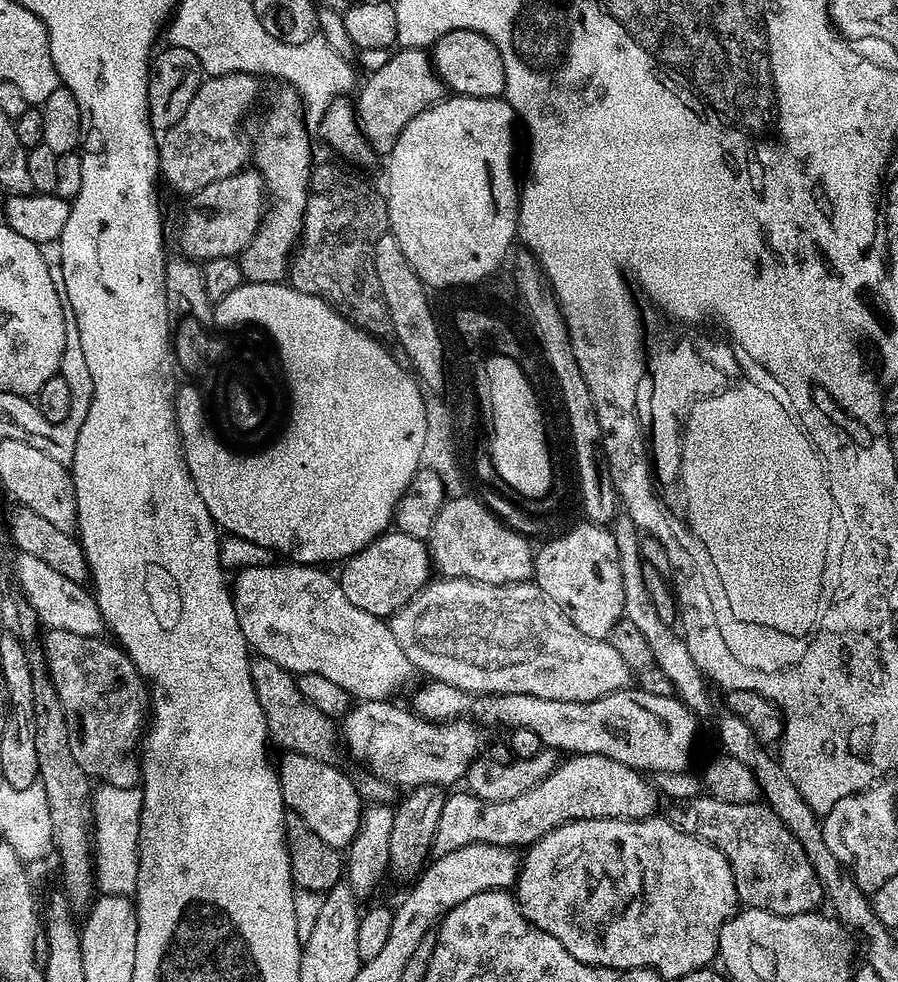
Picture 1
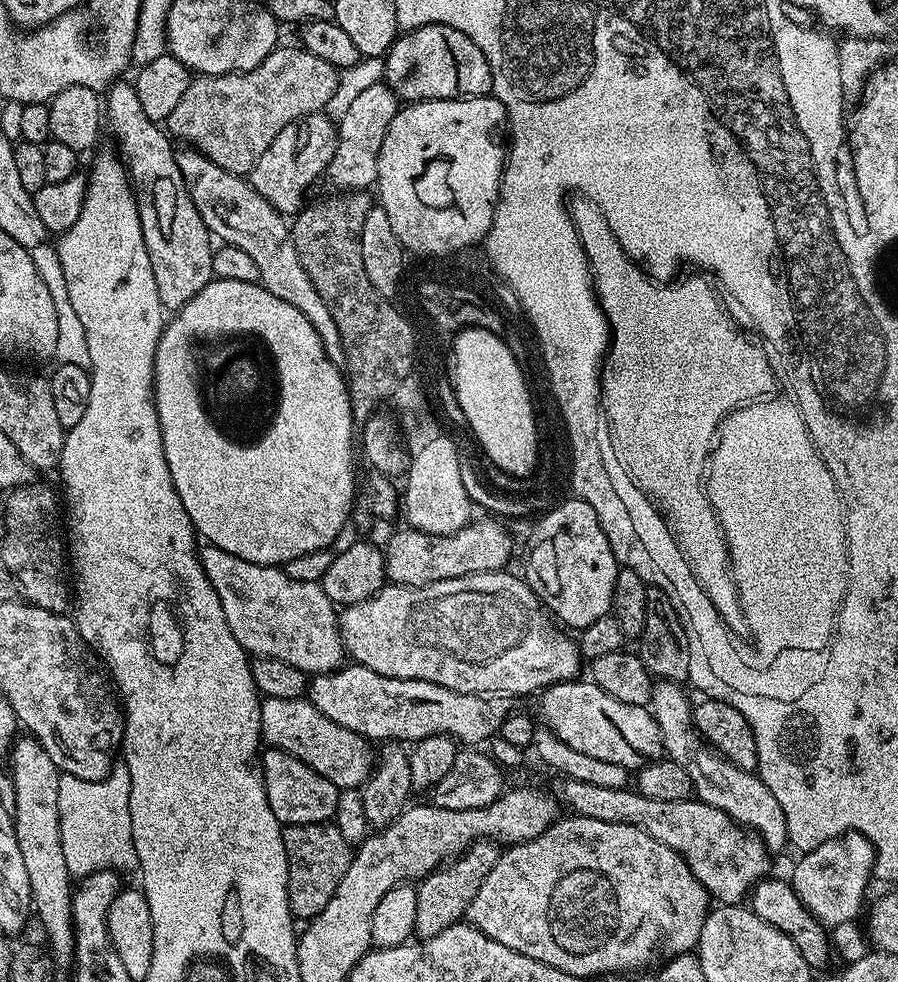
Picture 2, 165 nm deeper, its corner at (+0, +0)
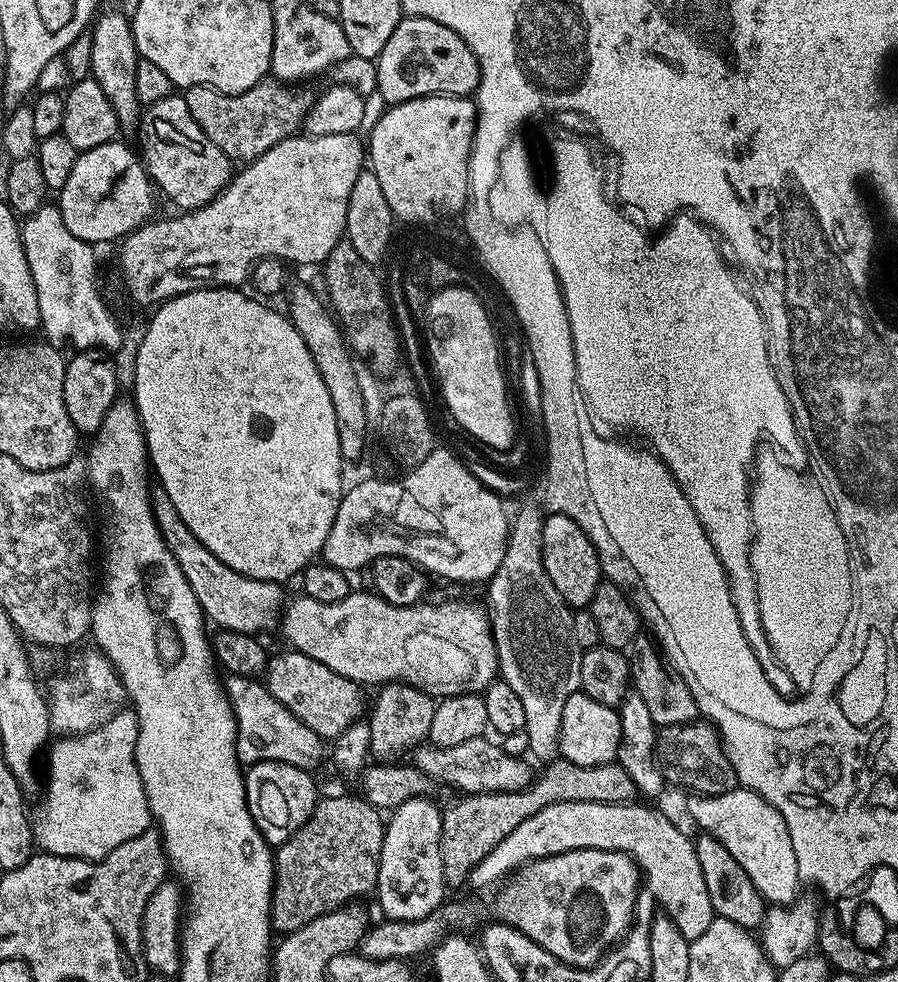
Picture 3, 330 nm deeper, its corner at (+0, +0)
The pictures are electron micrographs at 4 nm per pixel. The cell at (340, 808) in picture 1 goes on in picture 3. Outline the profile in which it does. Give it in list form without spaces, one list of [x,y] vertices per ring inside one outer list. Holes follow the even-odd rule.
[[[258,762],[244,772],[246,802],[262,838],[270,846],[279,846],[295,834],[312,816],[318,795],[313,773],[306,768],[290,766],[286,762]]]

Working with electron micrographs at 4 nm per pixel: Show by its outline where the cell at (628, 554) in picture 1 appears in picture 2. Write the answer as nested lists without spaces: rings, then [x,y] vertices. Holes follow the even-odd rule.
[[[656,682],[652,685],[650,711],[658,722],[667,759],[678,762],[678,766],[690,774],[695,799],[722,810],[740,827],[755,832],[768,847],[769,853],[782,851],[789,839],[786,814],[782,806],[778,806],[778,798],[770,794],[770,786],[766,786],[756,772],[747,772],[734,766],[701,736],[692,720],[693,701],[688,701],[682,689],[679,683]]]

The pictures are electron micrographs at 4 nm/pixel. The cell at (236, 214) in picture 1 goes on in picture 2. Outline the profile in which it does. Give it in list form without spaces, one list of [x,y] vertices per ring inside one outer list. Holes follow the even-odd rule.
[[[311,112],[301,120],[290,122],[266,146],[266,154],[258,158],[258,162],[250,173],[250,183],[254,190],[258,192],[281,214],[296,214],[305,207],[306,199],[304,195],[308,192],[308,187],[315,182],[319,176],[323,177],[328,171],[330,162],[336,153],[336,137],[338,135],[338,124],[332,116],[324,112]]]

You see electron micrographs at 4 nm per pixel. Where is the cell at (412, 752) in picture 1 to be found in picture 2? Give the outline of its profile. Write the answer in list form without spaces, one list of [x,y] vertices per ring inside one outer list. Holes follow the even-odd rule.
[[[307,698],[265,699],[260,706],[260,735],[265,745],[280,748],[306,762],[310,770],[318,770],[322,778],[330,778],[341,790],[360,788],[372,775],[374,748],[370,741],[354,730],[346,730],[346,726],[338,726],[338,722],[330,722]]]

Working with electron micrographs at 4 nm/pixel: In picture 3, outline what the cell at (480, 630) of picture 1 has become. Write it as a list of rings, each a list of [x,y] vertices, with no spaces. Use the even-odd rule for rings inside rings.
[[[353,591],[342,602],[319,604],[314,598],[300,594],[297,600],[287,601],[282,612],[282,628],[288,639],[287,647],[301,652],[350,678],[358,685],[383,686],[393,682],[412,684],[434,698],[461,696],[467,692],[483,693],[497,679],[496,643],[492,637],[492,621],[485,609],[468,600],[444,600],[441,604],[421,602],[412,606],[394,606],[382,597]]]

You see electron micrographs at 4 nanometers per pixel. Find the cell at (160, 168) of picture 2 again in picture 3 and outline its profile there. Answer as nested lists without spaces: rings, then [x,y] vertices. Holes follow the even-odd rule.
[[[119,7],[112,8],[109,12],[101,11],[95,17],[90,31],[93,36],[93,45],[90,53],[90,78],[102,86],[102,94],[110,98],[110,102],[116,111],[116,117],[120,123],[120,132],[135,133],[137,131],[142,113],[142,105],[138,98],[136,77],[134,70],[138,70],[140,53],[136,50],[132,22]]]

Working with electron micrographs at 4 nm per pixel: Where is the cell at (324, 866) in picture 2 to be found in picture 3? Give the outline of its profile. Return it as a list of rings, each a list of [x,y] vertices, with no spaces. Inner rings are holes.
[[[356,796],[323,797],[310,819],[275,849],[270,906],[273,933],[296,932],[322,914],[351,905],[367,892],[375,893],[386,820],[381,809]]]

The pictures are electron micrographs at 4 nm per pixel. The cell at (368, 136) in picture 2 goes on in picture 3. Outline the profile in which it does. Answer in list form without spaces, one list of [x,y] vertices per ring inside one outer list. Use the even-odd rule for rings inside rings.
[[[355,132],[346,134],[330,134],[329,136],[310,136],[307,134],[293,134],[287,136],[282,142],[270,146],[266,154],[262,154],[257,160],[245,163],[244,168],[235,173],[231,182],[224,187],[220,195],[215,196],[206,206],[193,208],[185,211],[180,216],[172,216],[169,220],[153,219],[141,228],[135,228],[134,231],[123,237],[120,248],[120,276],[124,279],[124,288],[128,291],[128,296],[136,304],[152,304],[159,306],[166,300],[174,296],[181,296],[187,292],[197,292],[200,288],[211,286],[213,288],[236,288],[249,279],[252,275],[252,267],[260,260],[265,260],[275,256],[277,260],[294,264],[316,264],[323,265],[324,260],[334,250],[336,244],[345,239],[346,233],[346,206],[350,202],[350,190],[354,190],[354,182],[358,182],[358,174],[366,164],[366,144],[363,139]]]

